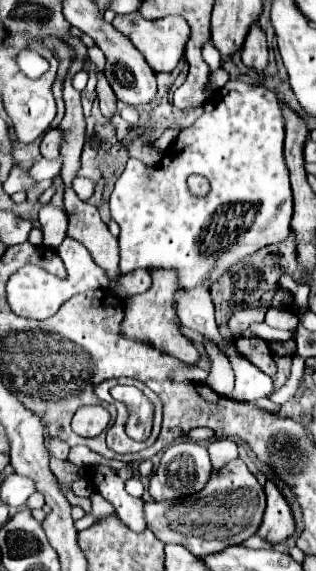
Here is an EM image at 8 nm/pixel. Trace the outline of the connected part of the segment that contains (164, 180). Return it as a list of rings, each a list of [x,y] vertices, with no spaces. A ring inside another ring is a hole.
[[[229,80],[221,90],[217,90],[203,106],[203,114],[195,120],[193,126],[183,128],[173,146],[167,148],[163,164],[149,170],[143,162],[131,158],[125,166],[125,172],[117,180],[111,194],[111,216],[121,228],[121,262],[119,272],[133,272],[135,268],[157,270],[167,268],[177,272],[179,290],[175,294],[173,308],[177,310],[183,326],[203,334],[213,342],[223,354],[227,354],[231,368],[235,372],[235,400],[251,402],[259,398],[269,398],[273,392],[273,380],[253,366],[245,356],[241,356],[231,338],[223,338],[217,330],[213,316],[213,302],[209,296],[211,284],[225,274],[233,264],[241,262],[249,254],[255,254],[259,248],[269,244],[283,242],[291,232],[293,216],[293,194],[289,184],[289,170],[283,158],[283,138],[285,128],[281,120],[281,108],[277,96],[265,86],[245,84],[239,80]],[[203,174],[211,182],[211,192],[205,198],[195,198],[187,190],[187,176]]]

